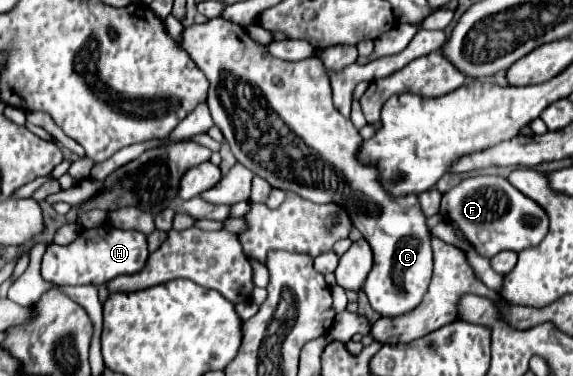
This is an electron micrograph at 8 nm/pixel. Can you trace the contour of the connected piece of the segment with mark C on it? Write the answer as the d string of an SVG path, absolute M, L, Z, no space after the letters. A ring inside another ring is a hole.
M209 19L203 25L193 25L183 29L183 37L177 43L195 65L209 79L209 111L215 125L223 131L233 155L239 163L251 169L255 175L263 177L271 187L281 191L299 193L299 197L315 203L337 203L343 205L351 217L355 229L367 239L373 249L373 267L363 283L363 291L371 307L387 317L403 315L415 309L423 295L427 293L433 269L431 255L431 231L427 227L427 217L421 211L415 193L403 197L391 197L383 185L379 185L379 171L375 165L359 161L359 149L363 137L345 119L331 101L331 83L327 69L319 57L309 57L303 61L283 61L267 51L267 45L251 41L241 25L227 19Z

